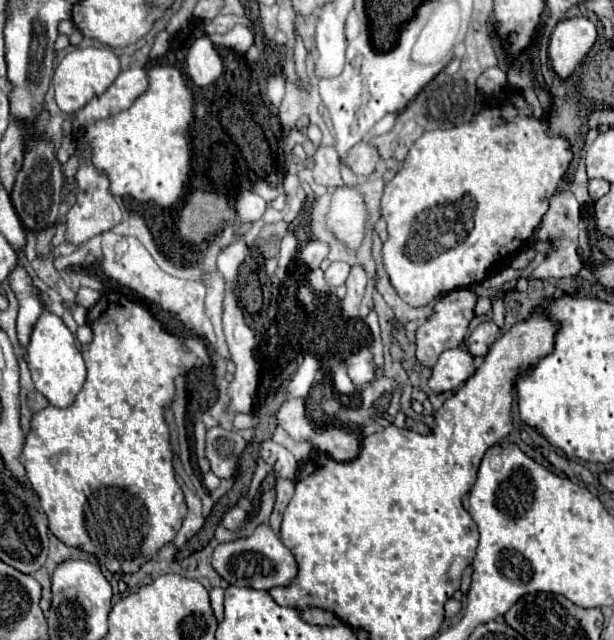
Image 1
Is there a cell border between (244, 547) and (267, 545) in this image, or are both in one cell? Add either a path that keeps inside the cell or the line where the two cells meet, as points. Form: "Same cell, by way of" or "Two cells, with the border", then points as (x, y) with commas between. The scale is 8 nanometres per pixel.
Same cell, by way of (256, 546)

